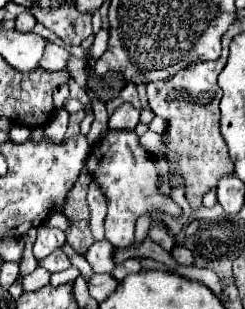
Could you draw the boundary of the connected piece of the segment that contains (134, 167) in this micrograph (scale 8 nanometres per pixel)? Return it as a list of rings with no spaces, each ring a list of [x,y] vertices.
[[[106,130],[104,136],[92,144],[86,168],[106,196],[106,240],[112,246],[130,246],[134,242],[136,220],[150,210],[162,210],[172,218],[182,216],[182,208],[170,196],[164,196],[160,192],[156,184],[156,160],[148,150],[140,146],[138,134],[134,130]]]

